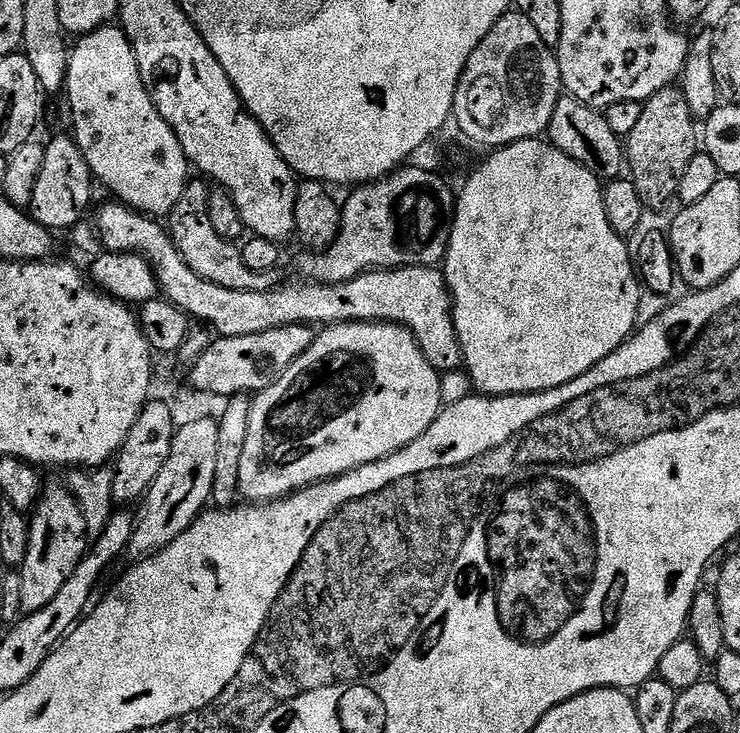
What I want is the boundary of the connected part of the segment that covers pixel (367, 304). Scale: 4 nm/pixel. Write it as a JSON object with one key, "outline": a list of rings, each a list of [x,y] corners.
{"outline":[[[119,202],[101,203],[99,205],[100,213],[94,219],[94,232],[98,237],[103,251],[105,252],[136,252],[143,256],[149,264],[152,265],[152,273],[156,275],[156,283],[159,291],[162,293],[163,299],[168,300],[174,306],[178,306],[183,312],[188,313],[193,321],[199,322],[207,326],[217,337],[222,336],[241,336],[242,334],[262,334],[266,330],[274,330],[281,328],[287,324],[307,324],[309,326],[331,326],[333,324],[350,324],[353,322],[363,322],[365,324],[398,324],[400,327],[411,332],[412,336],[418,342],[418,346],[422,350],[422,354],[426,354],[426,362],[430,362],[430,366],[434,366],[436,371],[443,374],[445,372],[457,371],[464,363],[464,355],[462,354],[462,346],[458,342],[458,334],[454,330],[454,318],[452,317],[452,296],[448,292],[448,283],[444,277],[443,271],[439,267],[430,268],[378,268],[375,272],[364,272],[358,278],[354,278],[350,282],[342,282],[341,284],[317,284],[315,282],[304,282],[308,284],[284,284],[270,288],[266,292],[247,292],[246,290],[226,290],[222,286],[214,286],[214,282],[206,282],[206,278],[198,278],[198,274],[194,274],[194,270],[190,270],[190,266],[186,266],[186,262],[182,258],[182,254],[178,254],[178,250],[174,246],[171,236],[168,235],[167,227],[159,219],[151,216],[145,216],[142,212],[136,212],[127,204]]]}

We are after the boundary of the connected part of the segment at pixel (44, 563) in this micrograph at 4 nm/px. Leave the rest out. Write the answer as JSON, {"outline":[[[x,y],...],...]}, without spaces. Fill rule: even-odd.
{"outline":[[[45,487],[40,493],[35,508],[30,513],[28,522],[30,530],[30,546],[26,549],[26,562],[20,567],[21,613],[37,612],[46,606],[62,590],[66,578],[74,574],[74,570],[83,562],[90,547],[90,537],[87,532],[86,518],[79,508],[78,502],[67,487]]]}

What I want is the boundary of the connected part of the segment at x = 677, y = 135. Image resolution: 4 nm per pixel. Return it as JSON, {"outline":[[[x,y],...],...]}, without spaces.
{"outline":[[[679,87],[658,90],[643,101],[642,114],[626,137],[626,172],[634,182],[645,209],[660,210],[677,199],[678,182],[698,151],[698,121],[690,114]]]}

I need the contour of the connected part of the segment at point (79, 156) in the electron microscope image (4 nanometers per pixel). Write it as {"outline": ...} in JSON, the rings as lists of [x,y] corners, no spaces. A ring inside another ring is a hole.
{"outline":[[[71,135],[56,136],[44,152],[44,161],[40,164],[40,173],[36,176],[36,185],[32,188],[31,216],[46,229],[67,230],[83,221],[88,207],[93,207],[91,198],[92,171],[88,169],[82,150]]]}

